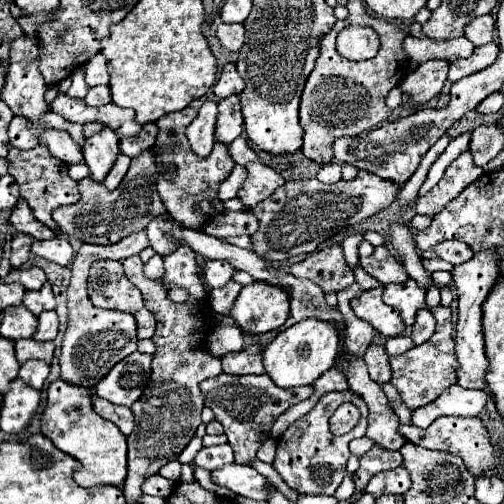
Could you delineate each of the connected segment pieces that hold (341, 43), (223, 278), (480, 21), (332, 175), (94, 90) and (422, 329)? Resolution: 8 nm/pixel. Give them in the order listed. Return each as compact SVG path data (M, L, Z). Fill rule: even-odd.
M347 25L337 35L337 51L349 61L362 61L376 56L380 47L378 34L367 25Z
M207 261L203 269L205 269L205 279L211 287L223 287L237 273L235 267L231 267L229 263L223 263L223 261Z
M481 15L475 17L471 23L465 25L465 37L475 45L487 45L492 41L495 29L495 19L492 15Z
M327 163L319 169L317 179L323 183L335 183L341 179L341 165L339 163Z
M107 85L91 87L91 89L87 91L85 103L87 103L87 105L107 105L107 103L109 103L109 87L107 87Z
M421 309L421 311L417 313L415 325L411 327L411 339L415 341L415 345L421 345L421 343L429 341L431 335L435 333L435 325L437 325L437 323L435 323L433 313L431 313L429 309Z

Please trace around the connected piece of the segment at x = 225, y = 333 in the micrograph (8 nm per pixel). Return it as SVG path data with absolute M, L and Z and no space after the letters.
M215 325L207 335L207 347L211 355L223 357L227 353L235 353L243 349L243 333L239 327L231 325Z

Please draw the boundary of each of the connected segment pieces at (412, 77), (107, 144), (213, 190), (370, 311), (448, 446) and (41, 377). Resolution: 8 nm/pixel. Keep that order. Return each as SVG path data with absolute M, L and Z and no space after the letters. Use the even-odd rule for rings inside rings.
M427 61L421 63L417 71L409 73L399 87L405 95L411 97L413 103L427 103L435 95L441 93L445 81L447 81L449 63L447 61Z
M109 127L101 129L83 145L85 163L91 169L91 179L103 181L119 155L119 137Z
M185 107L183 111L175 111L175 113L159 119L157 121L159 133L157 133L153 151L155 151L157 163L163 163L163 165L173 163L177 167L175 173L161 173L161 177L157 181L157 191L163 199L169 215L179 225L195 229L195 227L207 223L209 217L223 211L223 203L217 199L217 189L219 189L221 181L233 171L235 161L229 157L229 151L225 145L215 145L211 155L205 159L195 157L195 153L191 151L187 137L185 137L185 129L191 121L193 121L193 107Z
M383 285L363 291L359 297L351 299L351 309L359 319L367 321L375 331L383 333L385 337L397 337L405 329L403 321L397 309L383 303L381 295L383 295Z
M437 417L427 429L421 429L415 425L401 425L399 433L415 445L459 455L465 461L465 467L469 469L469 473L473 475L479 475L479 471L483 469L495 469L493 447L489 443L487 429L483 427L479 417Z
M39 359L23 363L21 369L19 369L19 379L23 379L33 389L41 389L45 379L47 379L47 375L49 375L49 365L39 361Z

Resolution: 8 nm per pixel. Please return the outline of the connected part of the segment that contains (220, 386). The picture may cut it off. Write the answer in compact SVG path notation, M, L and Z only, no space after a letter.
M221 373L213 379L207 379L201 383L201 393L205 399L205 407L209 407L215 413L215 419L225 427L225 435L229 439L229 445L235 451L235 463L247 465L255 459L255 453L259 445L269 437L269 431L283 411L287 411L291 405L311 397L313 387L293 387L293 389L281 389L275 387L267 375L229 375Z

